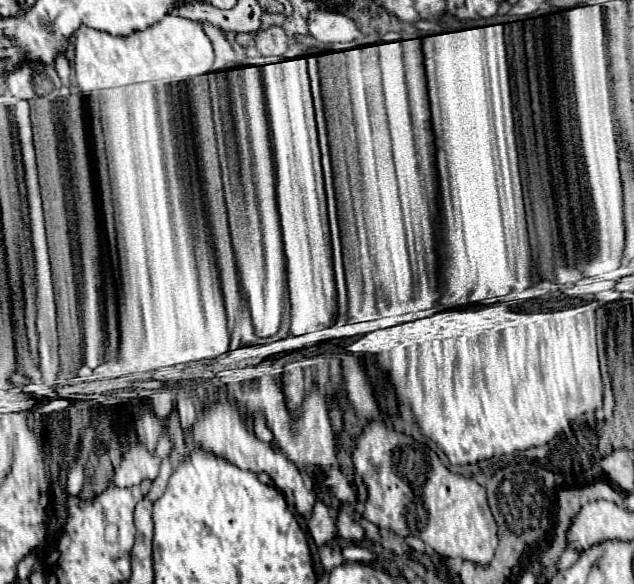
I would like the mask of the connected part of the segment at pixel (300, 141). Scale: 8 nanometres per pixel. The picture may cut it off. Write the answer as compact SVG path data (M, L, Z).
M297 57L263 65L261 75L275 161L275 195L291 301L291 333L303 335L333 325L337 317L337 301L329 295L329 291L325 291L321 271L323 245L329 237L329 221L306 58Z

